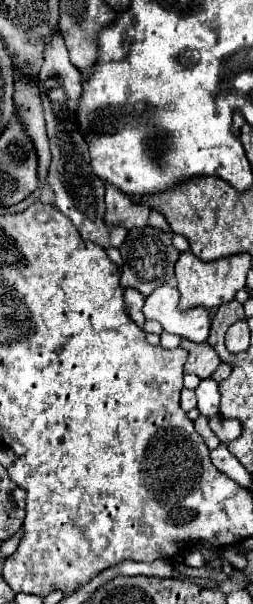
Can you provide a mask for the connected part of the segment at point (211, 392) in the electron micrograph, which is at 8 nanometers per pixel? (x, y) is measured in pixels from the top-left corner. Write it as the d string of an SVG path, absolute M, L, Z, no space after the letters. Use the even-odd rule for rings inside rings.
M203 379L199 387L195 389L197 393L197 409L205 417L215 417L219 415L219 389L217 381L213 379Z

